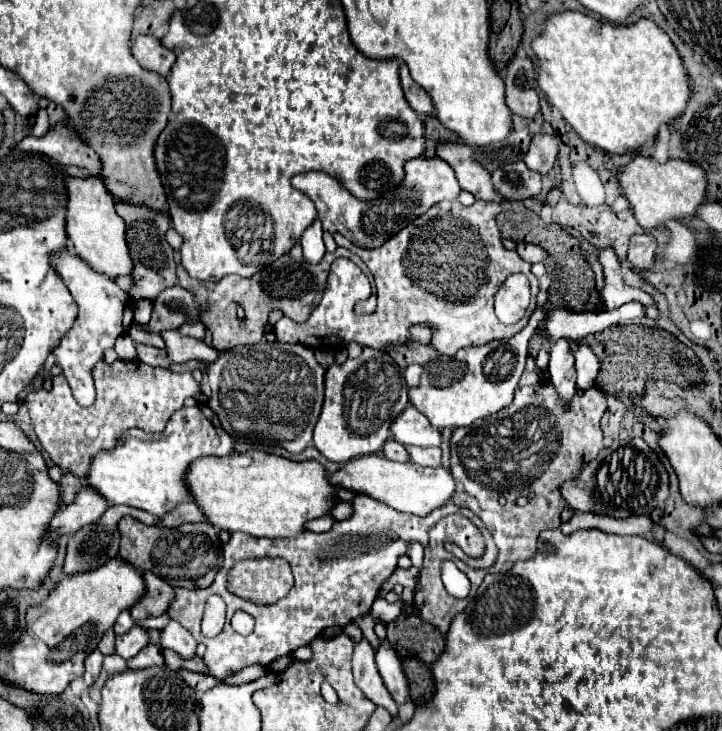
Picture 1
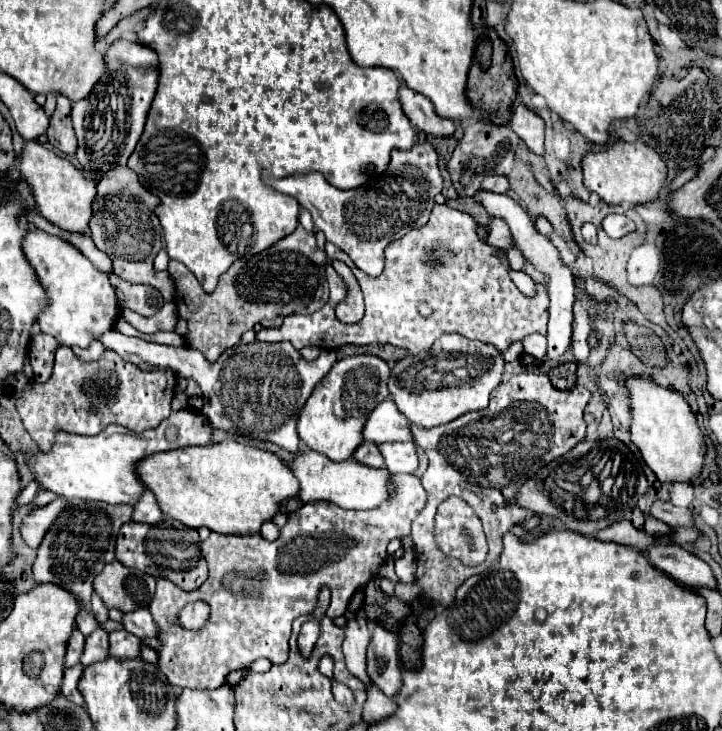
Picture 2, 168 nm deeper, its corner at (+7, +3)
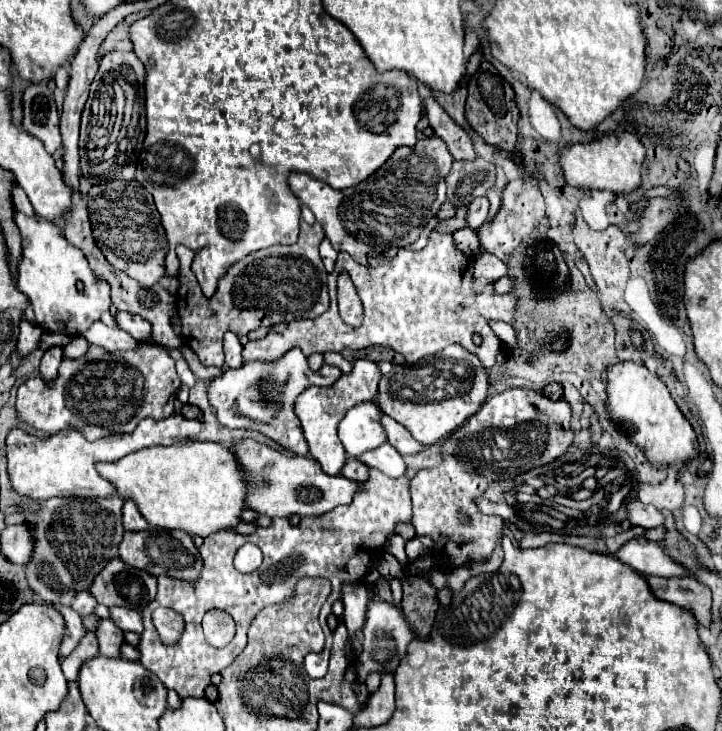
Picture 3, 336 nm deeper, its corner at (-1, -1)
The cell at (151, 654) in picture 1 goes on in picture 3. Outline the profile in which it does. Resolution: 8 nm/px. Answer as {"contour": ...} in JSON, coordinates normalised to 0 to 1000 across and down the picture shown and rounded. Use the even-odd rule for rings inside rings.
{"contour":[[[141,848],[133,862],[136,878],[139,878],[139,895],[163,900],[166,897],[166,884],[172,881],[172,865],[155,851],[155,848]]]}

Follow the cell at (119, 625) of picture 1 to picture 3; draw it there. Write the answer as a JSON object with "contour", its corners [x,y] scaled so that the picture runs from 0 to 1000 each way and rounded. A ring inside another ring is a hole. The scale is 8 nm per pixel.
{"contour":[[[122,807],[108,810],[108,815],[105,815],[102,824],[100,824],[100,832],[102,832],[111,843],[125,843],[125,840],[130,840],[133,829],[136,829],[136,824],[133,824],[133,818],[130,818]]]}

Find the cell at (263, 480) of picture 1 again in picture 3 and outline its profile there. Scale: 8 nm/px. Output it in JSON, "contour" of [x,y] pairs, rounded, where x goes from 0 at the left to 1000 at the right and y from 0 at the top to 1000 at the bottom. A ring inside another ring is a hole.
{"contour":[[[296,605],[199,613],[163,632],[136,635],[136,646],[163,668],[163,679],[188,684],[197,706],[213,722],[252,725],[280,736],[332,717],[332,703],[341,698],[341,676],[346,668],[324,616]]]}

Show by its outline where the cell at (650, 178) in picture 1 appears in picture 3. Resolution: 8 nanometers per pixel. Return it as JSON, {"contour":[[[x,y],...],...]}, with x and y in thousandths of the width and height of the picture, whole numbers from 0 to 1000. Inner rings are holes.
{"contour":[[[873,181],[839,183],[817,197],[789,200],[778,208],[778,219],[776,219],[784,249],[789,254],[814,257],[814,260],[842,260],[848,265],[881,263],[889,254],[892,222],[895,222],[895,202]]]}

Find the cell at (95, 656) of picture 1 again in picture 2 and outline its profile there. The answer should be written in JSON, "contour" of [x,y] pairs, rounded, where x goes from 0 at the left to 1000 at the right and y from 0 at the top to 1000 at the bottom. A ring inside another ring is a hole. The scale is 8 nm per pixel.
{"contour":[[[105,859],[100,867],[97,867],[97,876],[94,876],[94,884],[91,884],[91,903],[89,903],[89,911],[102,911],[111,906],[111,897],[114,897],[114,889],[116,889],[116,870],[114,865]]]}

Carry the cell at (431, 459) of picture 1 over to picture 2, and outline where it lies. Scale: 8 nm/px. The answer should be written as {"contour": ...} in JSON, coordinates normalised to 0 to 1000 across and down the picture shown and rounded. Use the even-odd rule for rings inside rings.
{"contour":[[[540,605],[540,607],[524,610],[524,616],[540,648],[551,648],[551,646],[573,648],[573,643],[579,640],[576,610],[571,605]]]}

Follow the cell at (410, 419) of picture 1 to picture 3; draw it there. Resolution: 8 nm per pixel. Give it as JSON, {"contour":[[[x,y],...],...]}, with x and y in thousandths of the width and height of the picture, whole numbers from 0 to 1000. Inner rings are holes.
{"contour":[[[521,550],[490,555],[468,580],[468,596],[479,613],[482,627],[501,624],[501,618],[518,616],[537,605],[529,583],[529,561]]]}

